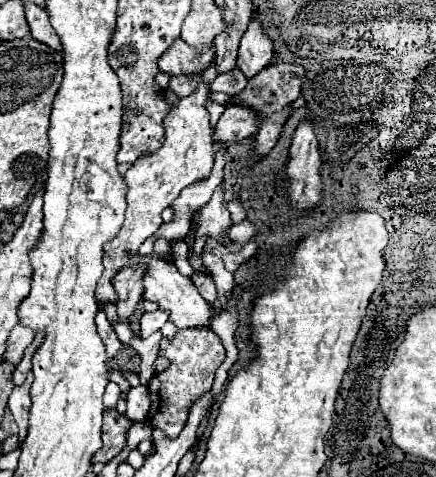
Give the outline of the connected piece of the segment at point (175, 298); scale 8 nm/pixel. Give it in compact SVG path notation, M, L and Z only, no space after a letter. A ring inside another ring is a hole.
M135 254L131 256L131 264L139 264L139 260L147 260L147 266L149 266L149 272L143 280L143 286L145 286L145 294L143 298L145 300L151 300L155 302L161 310L167 310L169 314L173 314L169 320L179 328L179 330L185 330L185 328L211 328L211 320L213 320L213 308L203 300L203 296L199 296L195 284L181 276L179 270L175 268L175 264L167 264L163 260L157 260L153 256L141 256L141 254Z

